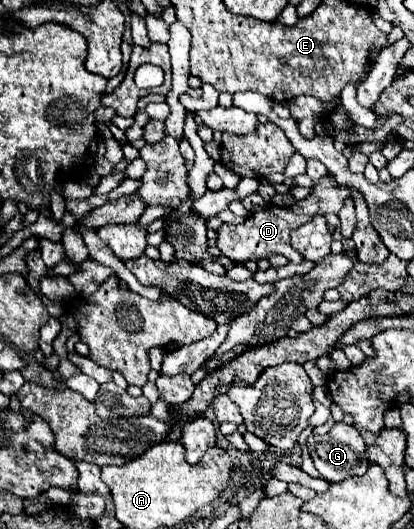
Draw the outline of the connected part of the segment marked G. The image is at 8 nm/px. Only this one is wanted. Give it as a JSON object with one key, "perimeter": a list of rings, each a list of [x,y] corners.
{"perimeter":[[[335,423],[329,433],[307,437],[307,449],[317,471],[327,481],[343,481],[347,477],[363,475],[369,467],[365,457],[365,443],[359,431],[347,423]]]}

